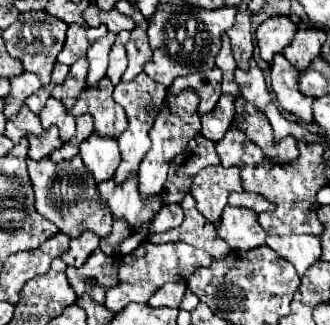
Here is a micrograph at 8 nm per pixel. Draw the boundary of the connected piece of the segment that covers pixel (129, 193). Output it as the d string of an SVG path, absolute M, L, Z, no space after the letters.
M130 176L124 184L116 184L112 178L98 186L100 198L114 218L124 218L132 230L140 230L162 208L160 198L142 200L138 194L136 176Z

